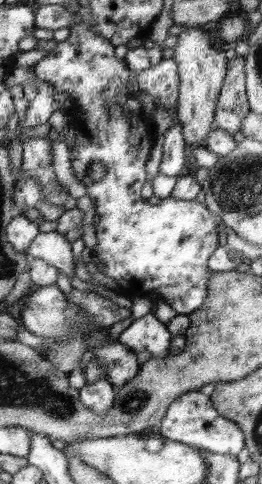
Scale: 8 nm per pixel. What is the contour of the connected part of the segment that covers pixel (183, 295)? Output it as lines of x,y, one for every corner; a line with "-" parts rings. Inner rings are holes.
88,22
70,25
70,33
63,43
56,45
42,61
34,66
36,76
42,81
52,83
58,91
64,91
72,97
73,109
80,112
79,141
74,147
74,160
71,168
74,177
88,191
88,196
96,201
96,212
100,221
96,228
99,253
88,254
97,263
98,270
116,281
119,290
132,296
159,297
174,308
178,314
189,315
204,304
207,299
208,279
210,279
210,258
216,252
214,233
214,215
196,200
167,198
159,205
150,205
141,197
141,190
146,179
146,162
148,162
151,144
155,134
150,121
146,118
142,103
136,93
146,93
153,97
154,103
167,111
178,107
179,66
174,58
163,58
158,65
141,74
135,74
124,61
116,57
114,44
106,36
96,33
-
92,160
100,160
106,166
106,177
96,181
90,179
86,168

